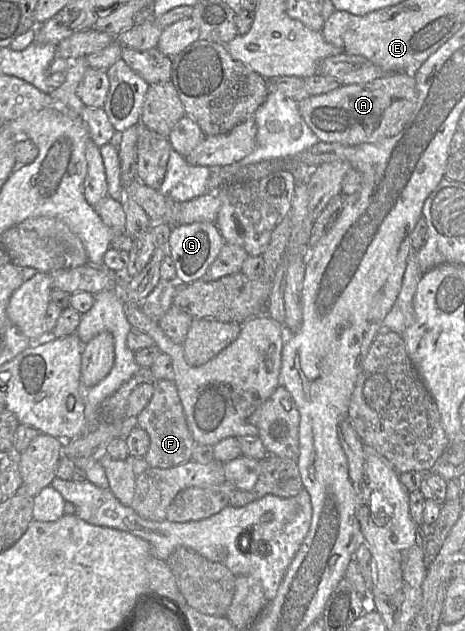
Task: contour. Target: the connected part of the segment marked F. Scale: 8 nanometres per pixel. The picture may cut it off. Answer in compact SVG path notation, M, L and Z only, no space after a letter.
M164 379L157 381L154 385L155 390L150 402L136 417L137 427L145 430L150 437L149 449L144 456L144 459L148 463L149 467L168 469L190 461L192 451L196 443L187 426L183 406L174 381Z

